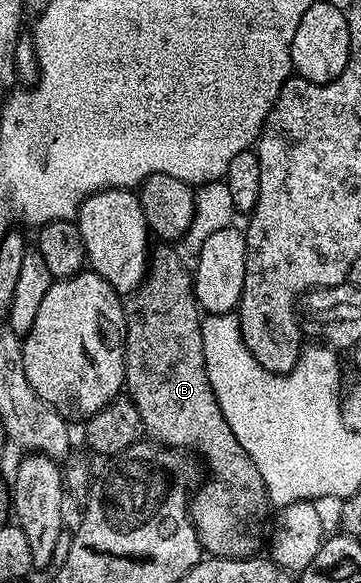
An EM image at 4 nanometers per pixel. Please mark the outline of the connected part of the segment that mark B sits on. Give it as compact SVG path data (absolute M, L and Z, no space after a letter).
M158 246L151 251L148 257L148 271L146 279L129 293L128 299L125 301L126 310L126 383L125 391L128 393L128 399L136 406L136 410L140 410L140 418L145 435L149 437L155 444L164 444L168 448L177 448L179 450L189 450L191 453L200 455L201 463L210 471L210 477L201 481L200 487L195 491L190 501L190 517L194 523L194 529L198 535L198 540L202 544L203 553L210 556L219 556L220 558L232 558L233 560L247 560L250 556L259 555L258 547L262 544L262 531L266 528L266 519L272 513L272 505L268 498L268 490L264 486L264 478L260 478L260 470L256 470L256 462L252 462L252 458L248 458L248 454L244 450L244 446L240 446L240 442L236 442L236 434L232 434L232 426L228 426L228 422L224 418L224 414L220 410L220 406L216 402L216 394L212 390L212 386L208 382L208 370L204 362L204 338L202 337L202 321L200 309L197 300L194 298L194 281L192 272L189 267L182 265L182 260L173 252L173 247Z

